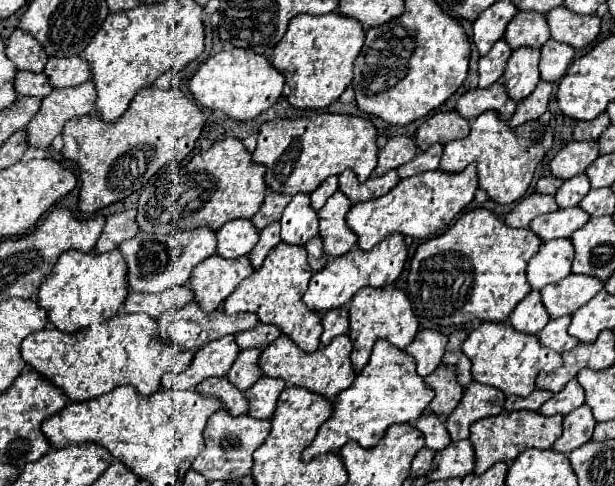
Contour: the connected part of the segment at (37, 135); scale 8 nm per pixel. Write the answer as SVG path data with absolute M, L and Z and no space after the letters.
M92 81L78 87L54 89L42 99L38 113L26 125L26 145L30 149L48 149L52 139L62 133L62 127L72 117L92 115L96 101L96 89Z

